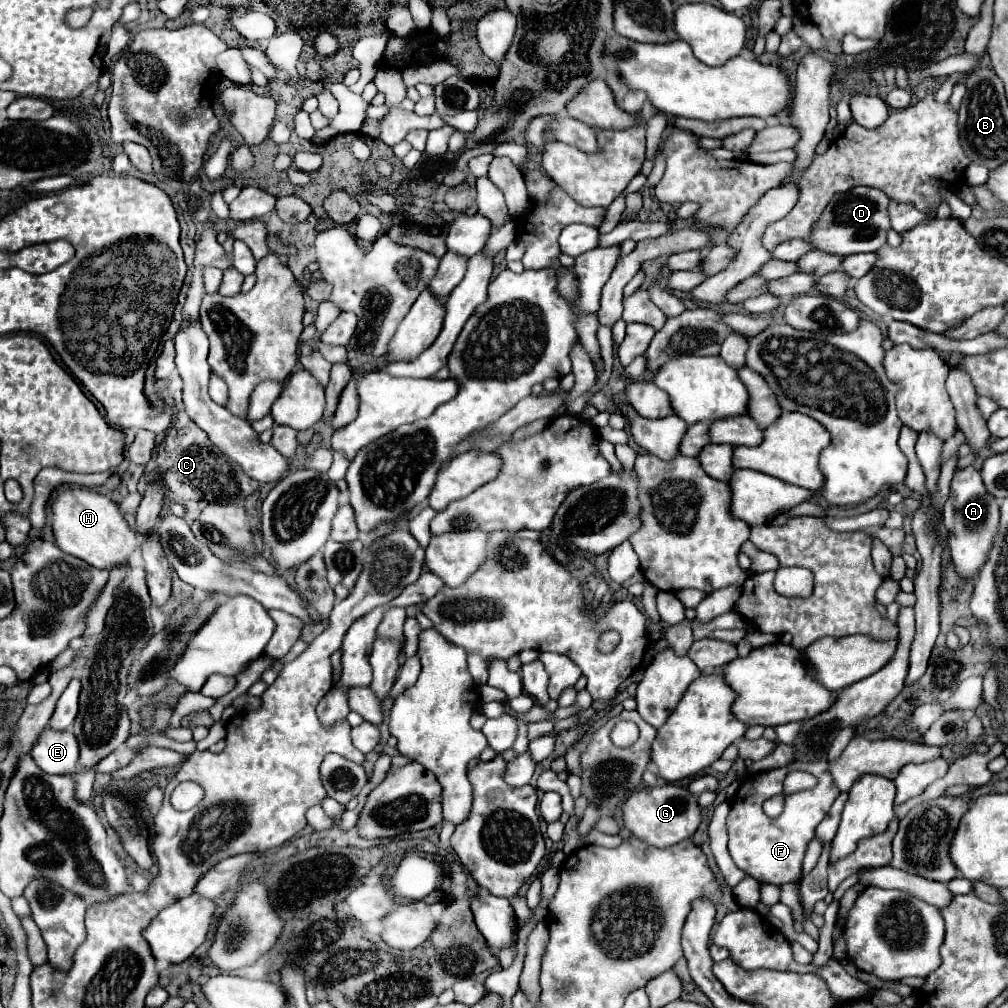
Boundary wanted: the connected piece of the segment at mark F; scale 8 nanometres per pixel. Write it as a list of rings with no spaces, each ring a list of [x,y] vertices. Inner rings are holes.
[[[796,761],[780,769],[770,769],[770,771],[762,771],[756,775],[748,775],[736,793],[732,801],[732,811],[728,815],[730,857],[742,871],[746,871],[750,877],[754,877],[760,883],[784,885],[784,883],[798,881],[806,847],[814,839],[814,829],[824,819],[824,815],[828,813],[828,809],[832,807],[838,795],[840,791],[836,791],[832,777],[826,771],[826,761],[808,761],[808,763]],[[790,771],[812,773],[818,779],[818,785],[814,789],[786,795],[782,815],[776,819],[770,819],[762,811],[762,803],[782,793],[782,781],[786,773]]]

